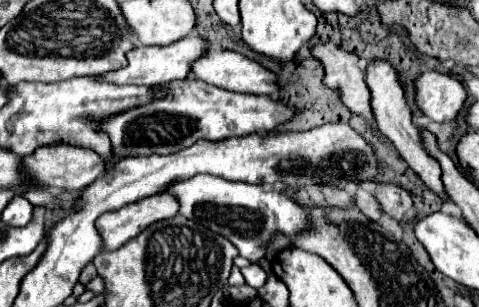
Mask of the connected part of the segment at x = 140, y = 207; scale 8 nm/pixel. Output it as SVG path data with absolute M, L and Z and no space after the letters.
M162 192L162 194L154 194L148 198L142 198L138 202L126 204L116 212L106 212L96 220L96 228L104 240L104 250L118 250L122 244L126 244L128 240L132 240L134 236L138 236L144 228L148 228L154 222L172 218L178 214L180 204L176 204L176 198L170 192Z

